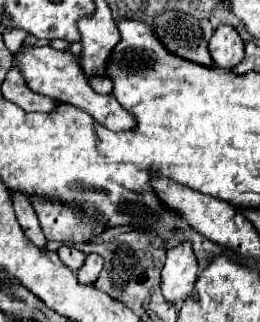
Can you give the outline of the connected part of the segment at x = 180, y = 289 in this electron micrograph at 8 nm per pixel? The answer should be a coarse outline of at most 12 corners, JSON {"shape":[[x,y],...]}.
{"shape":[[186,241],[168,249],[160,285],[178,305],[194,291],[198,261]]}

